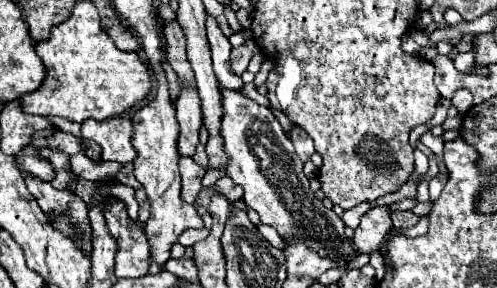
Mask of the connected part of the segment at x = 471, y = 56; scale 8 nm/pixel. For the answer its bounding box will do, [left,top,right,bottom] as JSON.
[453,39,475,73]

